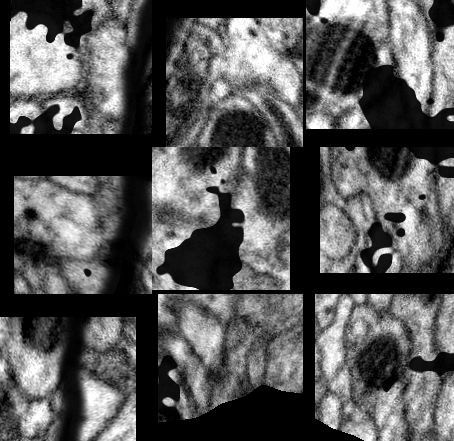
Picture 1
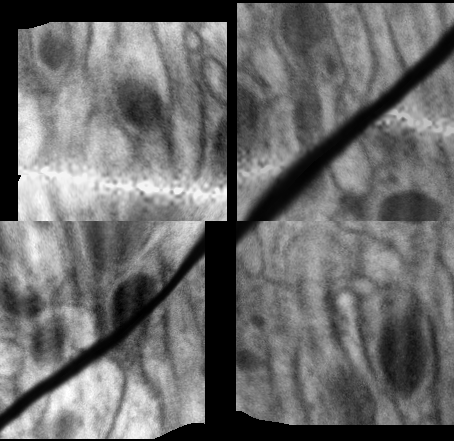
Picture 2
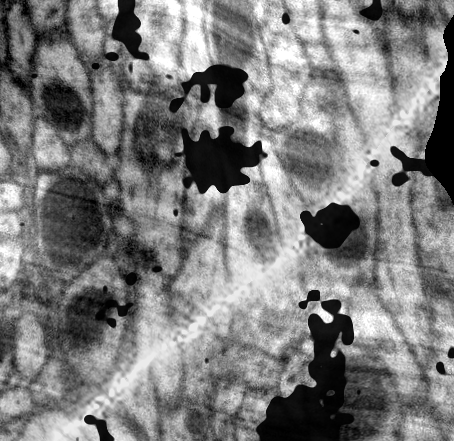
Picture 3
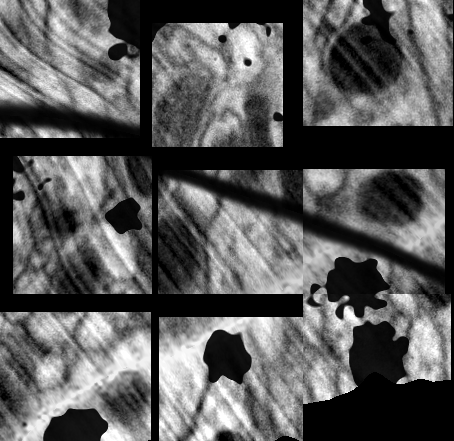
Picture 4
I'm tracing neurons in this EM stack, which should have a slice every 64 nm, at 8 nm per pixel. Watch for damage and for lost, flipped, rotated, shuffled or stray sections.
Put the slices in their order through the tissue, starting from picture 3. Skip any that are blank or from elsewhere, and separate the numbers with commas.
3, 2, 4, 1

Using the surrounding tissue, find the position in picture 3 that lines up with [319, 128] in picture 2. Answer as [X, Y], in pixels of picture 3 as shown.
[243, 135]

